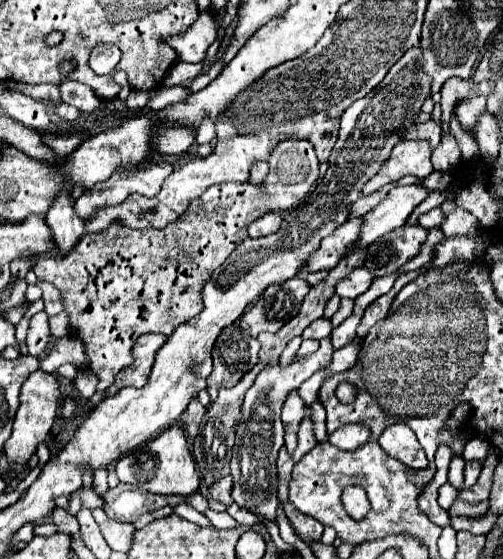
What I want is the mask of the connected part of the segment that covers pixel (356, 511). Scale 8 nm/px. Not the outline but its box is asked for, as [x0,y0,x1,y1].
[341,486,371,520]

